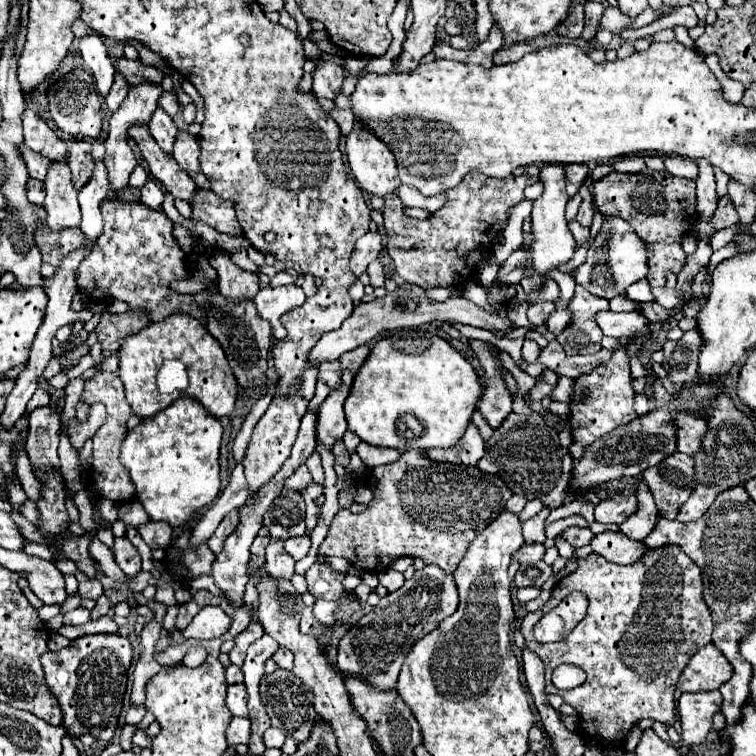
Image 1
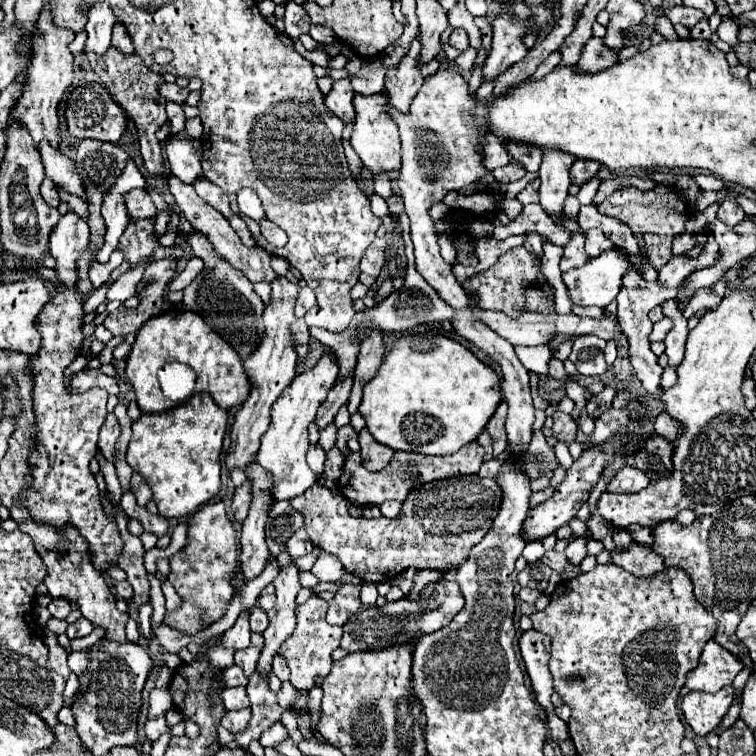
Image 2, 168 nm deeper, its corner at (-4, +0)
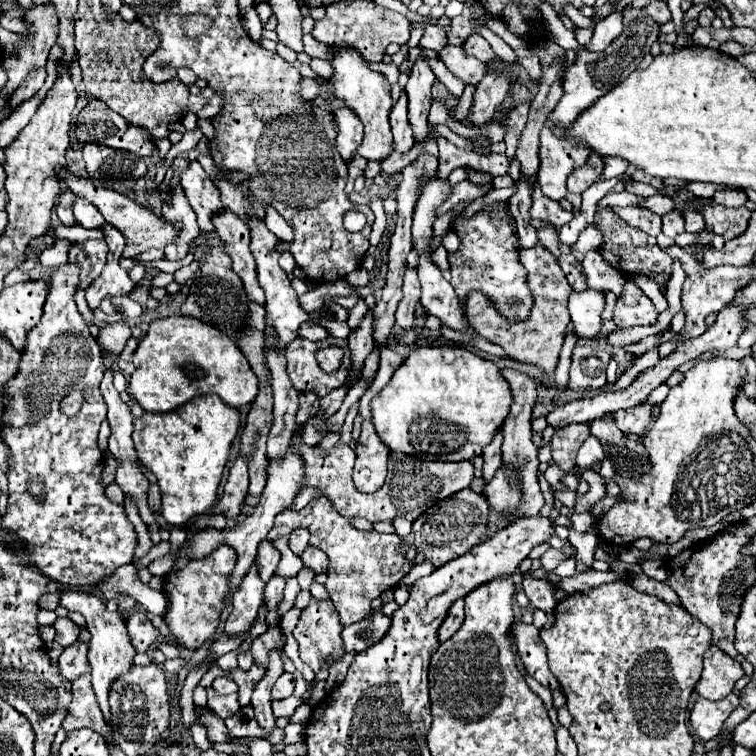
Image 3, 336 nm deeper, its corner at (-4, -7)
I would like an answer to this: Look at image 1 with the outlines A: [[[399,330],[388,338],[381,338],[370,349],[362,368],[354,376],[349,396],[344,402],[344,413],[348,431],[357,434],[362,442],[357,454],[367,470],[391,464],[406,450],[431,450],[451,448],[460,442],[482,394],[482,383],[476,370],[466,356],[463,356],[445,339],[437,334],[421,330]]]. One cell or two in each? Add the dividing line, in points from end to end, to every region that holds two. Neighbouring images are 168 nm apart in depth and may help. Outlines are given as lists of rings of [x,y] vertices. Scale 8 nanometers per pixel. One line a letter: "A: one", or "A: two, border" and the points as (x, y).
A: two, border (362, 441), (371, 445), (392, 447), (401, 453)

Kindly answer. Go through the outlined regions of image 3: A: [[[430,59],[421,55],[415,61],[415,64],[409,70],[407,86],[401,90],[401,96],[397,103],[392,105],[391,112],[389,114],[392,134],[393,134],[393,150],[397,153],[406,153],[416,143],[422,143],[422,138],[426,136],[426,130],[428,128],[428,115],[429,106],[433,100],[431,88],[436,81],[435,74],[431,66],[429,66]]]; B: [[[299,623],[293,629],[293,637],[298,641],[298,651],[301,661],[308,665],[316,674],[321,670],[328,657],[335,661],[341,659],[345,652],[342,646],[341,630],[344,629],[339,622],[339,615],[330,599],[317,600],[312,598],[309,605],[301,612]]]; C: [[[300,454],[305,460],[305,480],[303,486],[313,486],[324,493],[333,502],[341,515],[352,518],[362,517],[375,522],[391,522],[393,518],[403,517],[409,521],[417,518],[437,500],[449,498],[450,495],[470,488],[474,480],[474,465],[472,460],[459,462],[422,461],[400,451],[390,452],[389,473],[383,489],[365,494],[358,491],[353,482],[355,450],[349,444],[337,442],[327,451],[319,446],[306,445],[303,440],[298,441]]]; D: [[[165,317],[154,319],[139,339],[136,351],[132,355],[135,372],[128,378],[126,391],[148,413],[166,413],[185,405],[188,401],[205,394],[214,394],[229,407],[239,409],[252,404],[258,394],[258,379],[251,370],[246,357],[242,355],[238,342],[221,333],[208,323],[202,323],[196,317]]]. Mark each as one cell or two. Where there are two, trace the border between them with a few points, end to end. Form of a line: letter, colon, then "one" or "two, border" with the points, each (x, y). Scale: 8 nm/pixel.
A: two, border (404, 89), (407, 97), (407, 118), (412, 127), (413, 138), (416, 142)
B: one
C: one
D: one

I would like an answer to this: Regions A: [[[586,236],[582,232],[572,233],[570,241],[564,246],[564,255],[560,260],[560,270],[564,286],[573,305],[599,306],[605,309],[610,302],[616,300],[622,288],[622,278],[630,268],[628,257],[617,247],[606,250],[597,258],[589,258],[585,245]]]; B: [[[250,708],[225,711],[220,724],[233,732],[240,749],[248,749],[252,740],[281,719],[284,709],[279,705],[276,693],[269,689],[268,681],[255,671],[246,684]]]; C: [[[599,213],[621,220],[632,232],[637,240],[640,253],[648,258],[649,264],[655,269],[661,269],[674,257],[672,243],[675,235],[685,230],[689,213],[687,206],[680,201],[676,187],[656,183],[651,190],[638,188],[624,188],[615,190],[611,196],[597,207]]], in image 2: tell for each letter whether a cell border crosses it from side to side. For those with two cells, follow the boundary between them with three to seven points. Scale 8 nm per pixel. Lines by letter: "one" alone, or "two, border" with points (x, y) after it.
A: two, border (590, 258), (579, 267), (562, 273)
B: two, border (250, 708), (251, 717), (249, 721), (242, 729), (233, 733)
C: one

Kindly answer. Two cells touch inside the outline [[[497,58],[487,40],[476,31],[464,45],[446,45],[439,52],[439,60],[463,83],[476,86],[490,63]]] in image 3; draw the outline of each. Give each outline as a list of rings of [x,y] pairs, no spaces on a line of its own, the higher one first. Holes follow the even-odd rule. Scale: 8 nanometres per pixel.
[[[476,31],[473,32],[472,35],[469,35],[469,38],[465,41],[463,47],[467,53],[470,53],[473,57],[479,59],[479,61],[488,65],[497,58],[496,53],[493,52],[488,41],[480,34],[477,34]]]
[[[446,45],[439,52],[438,59],[463,83],[474,86],[481,82],[489,66],[467,53],[463,45]]]

